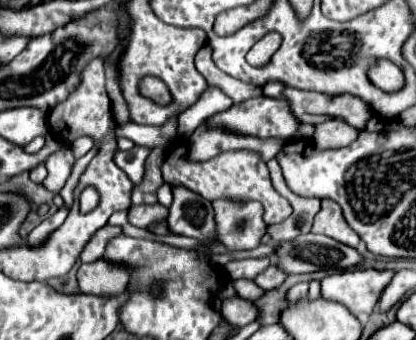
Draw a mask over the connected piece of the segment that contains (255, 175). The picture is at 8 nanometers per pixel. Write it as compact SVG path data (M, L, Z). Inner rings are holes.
M175 144L173 148L169 148L169 156L163 164L163 178L165 178L167 184L171 184L171 186L183 184L189 190L201 194L203 198L207 198L211 202L219 200L219 198L259 200L265 206L265 214L263 214L265 224L277 224L277 222L283 222L287 216L291 216L291 204L287 202L287 198L277 194L277 190L271 184L269 168L257 154L245 152L245 150L223 152L215 158L199 164L199 162L189 162L187 160L187 148L185 146Z

